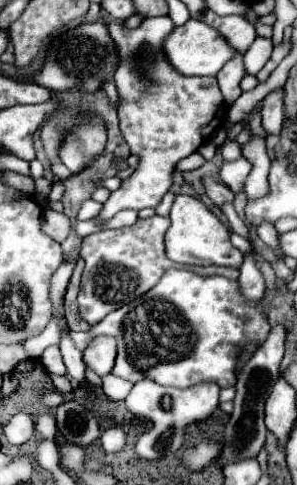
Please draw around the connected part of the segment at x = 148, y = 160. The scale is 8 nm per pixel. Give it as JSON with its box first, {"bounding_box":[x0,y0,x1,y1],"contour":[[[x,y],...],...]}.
{"bounding_box":[97,16,227,224],"contour":[[[169,16],[147,18],[133,30],[123,28],[123,24],[109,22],[109,34],[117,46],[119,56],[119,66],[113,74],[113,80],[117,84],[119,96],[117,110],[121,132],[129,144],[131,154],[139,156],[139,166],[127,180],[123,180],[121,188],[109,196],[109,202],[103,204],[103,210],[97,216],[101,224],[111,220],[115,212],[125,208],[157,208],[163,194],[173,182],[175,164],[181,158],[197,152],[201,144],[209,142],[215,130],[219,130],[227,120],[223,114],[225,106],[217,78],[193,78],[171,70],[173,66],[169,66],[169,60],[165,58],[165,50],[161,50],[161,46],[169,32],[173,32],[173,28],[175,24]]]}

